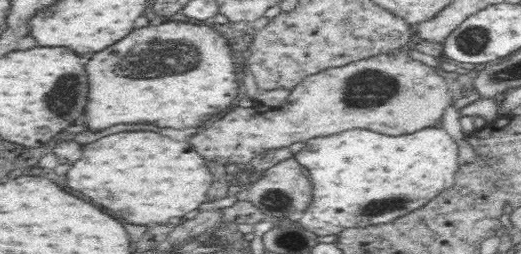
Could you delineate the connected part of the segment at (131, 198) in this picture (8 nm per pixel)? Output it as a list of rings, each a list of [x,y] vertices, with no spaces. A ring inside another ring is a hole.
[[[119,132],[87,144],[81,160],[77,160],[66,174],[64,180],[71,190],[89,196],[91,202],[101,204],[109,214],[121,216],[131,224],[167,224],[171,218],[183,218],[187,212],[199,208],[211,186],[211,172],[189,142],[177,142],[155,132]]]

